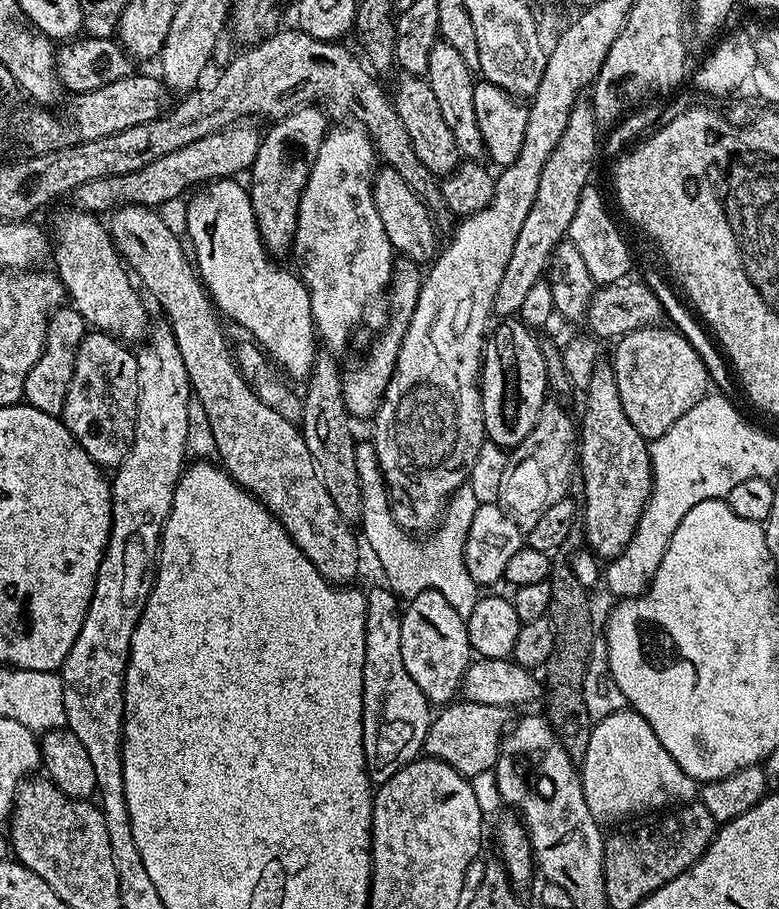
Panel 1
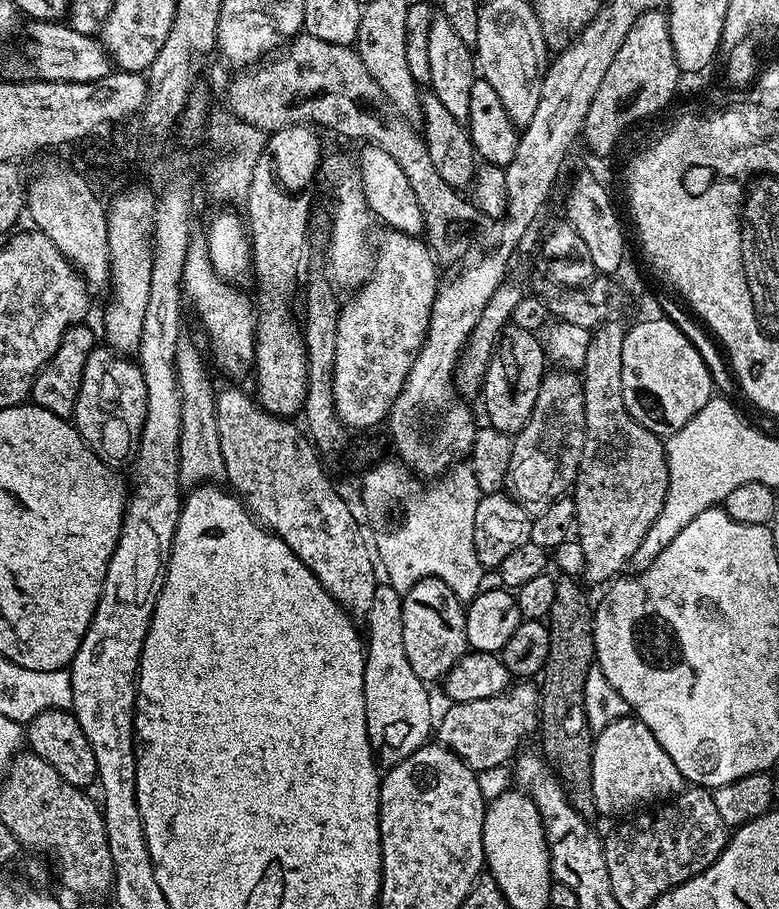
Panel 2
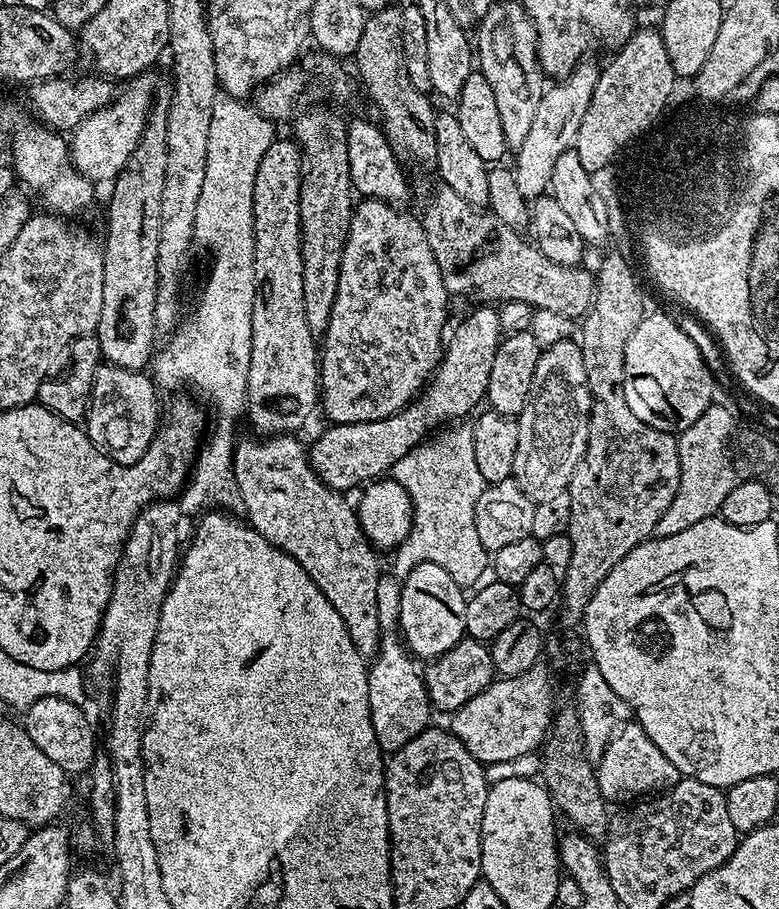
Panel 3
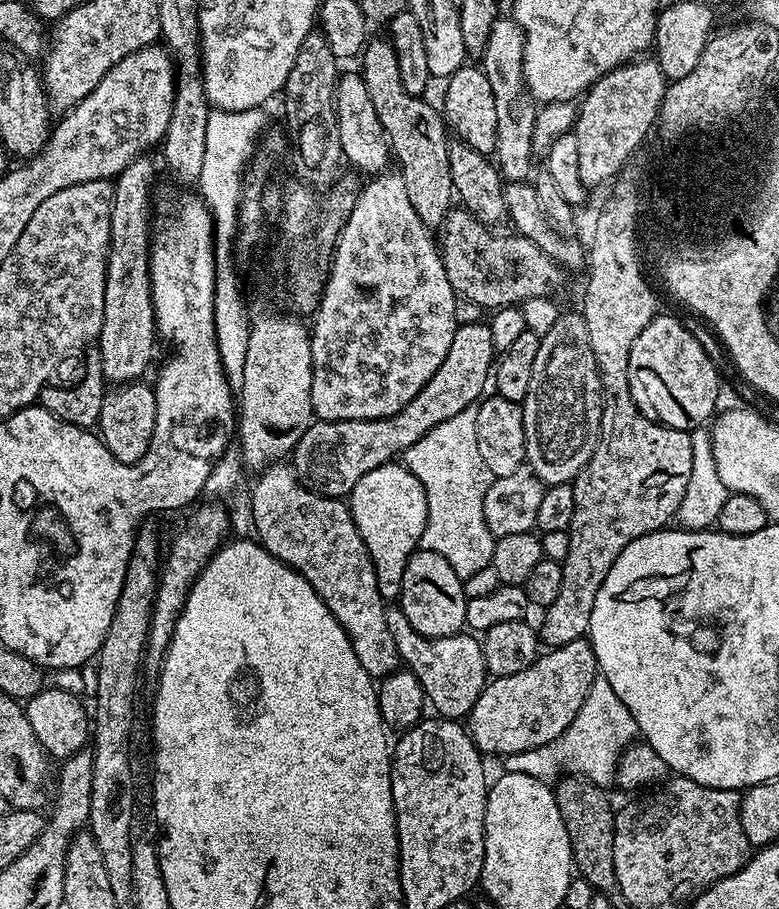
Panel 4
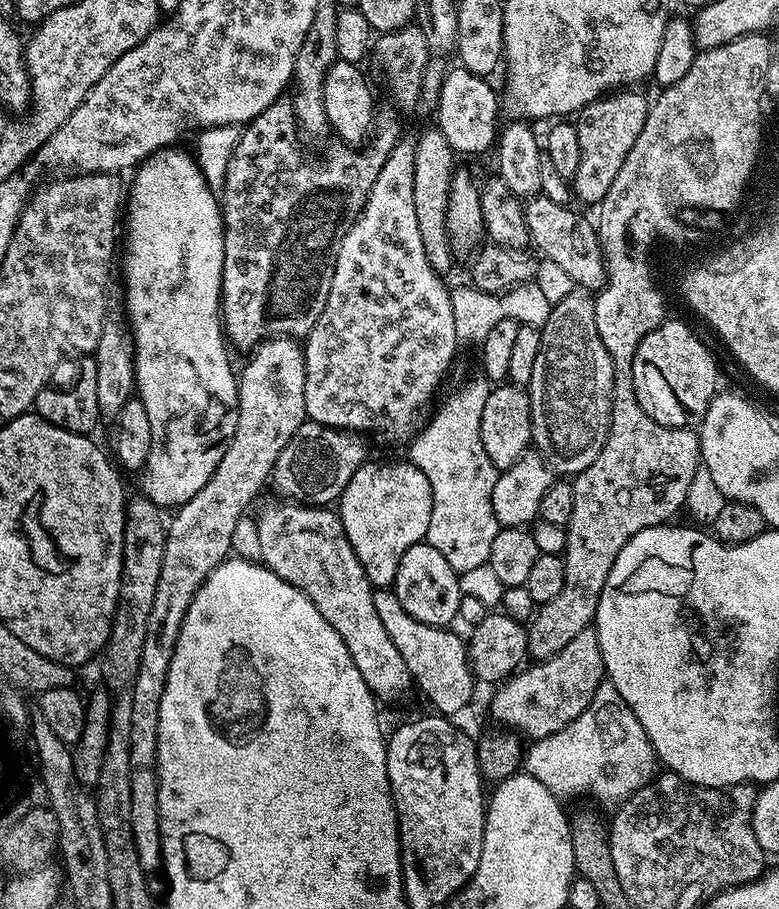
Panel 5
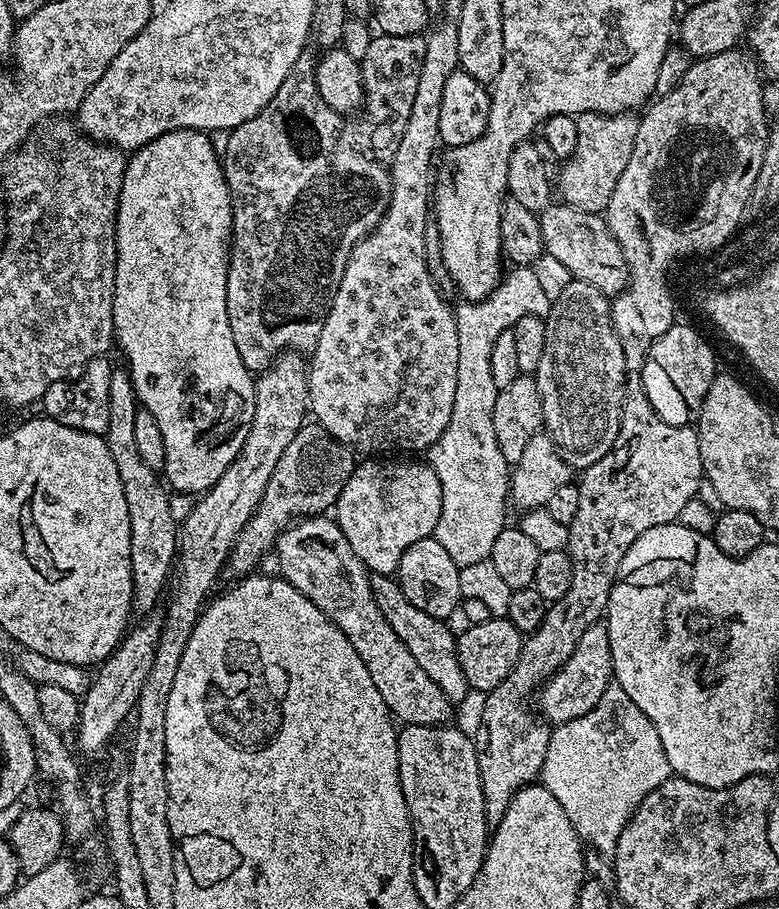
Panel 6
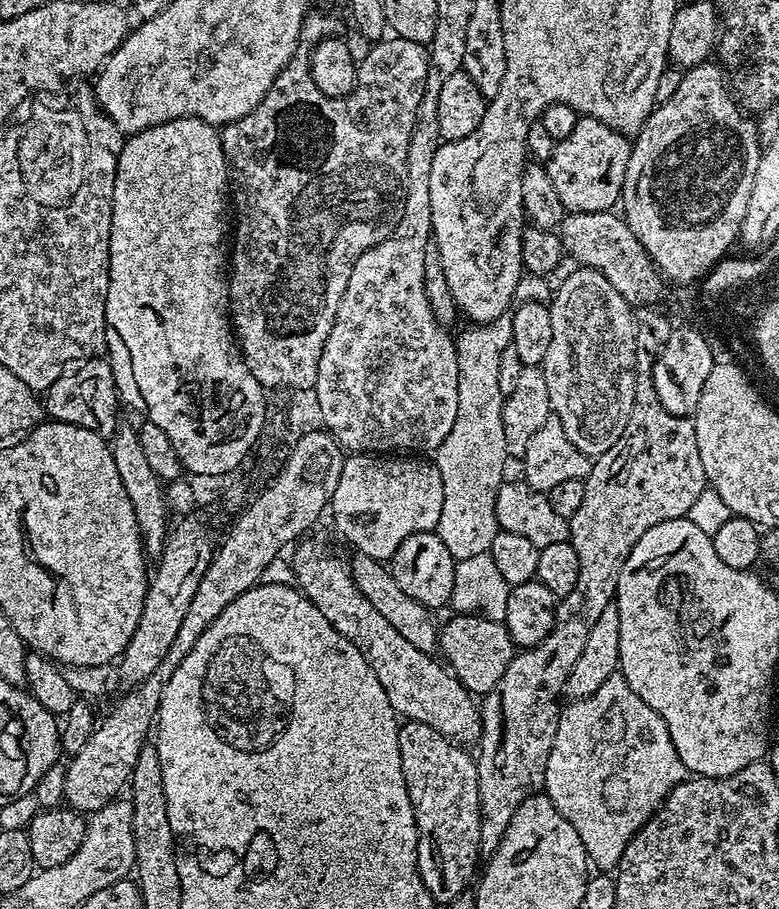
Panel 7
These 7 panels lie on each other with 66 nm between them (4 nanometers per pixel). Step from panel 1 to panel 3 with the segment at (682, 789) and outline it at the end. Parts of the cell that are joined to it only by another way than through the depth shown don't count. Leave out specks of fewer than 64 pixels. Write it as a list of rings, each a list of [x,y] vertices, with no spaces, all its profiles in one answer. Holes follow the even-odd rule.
[[[635,722],[623,725],[612,737],[608,749],[599,757],[596,777],[605,800],[609,802],[632,802],[637,798],[667,790],[682,779],[674,762],[670,762],[670,758],[666,758],[666,754],[662,754],[662,750],[654,746],[654,742],[650,742],[646,730],[642,730],[642,726]]]

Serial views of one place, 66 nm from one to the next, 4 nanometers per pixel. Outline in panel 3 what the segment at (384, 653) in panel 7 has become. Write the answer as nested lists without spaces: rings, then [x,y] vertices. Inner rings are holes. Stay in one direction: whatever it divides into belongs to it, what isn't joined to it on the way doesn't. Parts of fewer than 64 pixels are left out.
[[[292,434],[260,438],[255,444],[252,440],[242,439],[233,450],[233,468],[237,475],[238,490],[241,491],[242,512],[248,515],[247,523],[266,542],[278,546],[326,594],[326,602],[338,610],[338,618],[346,622],[346,630],[350,634],[350,642],[360,652],[361,656],[371,658],[380,648],[380,623],[376,607],[378,606],[378,582],[382,575],[380,564],[376,561],[377,549],[369,544],[364,532],[360,529],[360,518],[355,507],[348,505],[348,496],[334,491],[316,477],[312,463],[308,461],[308,448],[296,441]]]

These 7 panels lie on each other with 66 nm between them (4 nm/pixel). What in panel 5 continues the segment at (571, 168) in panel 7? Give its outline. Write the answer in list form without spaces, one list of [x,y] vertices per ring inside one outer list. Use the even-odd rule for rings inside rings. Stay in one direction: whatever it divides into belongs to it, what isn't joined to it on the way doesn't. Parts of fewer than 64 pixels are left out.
[[[617,90],[601,96],[580,109],[575,117],[578,143],[582,149],[576,176],[570,181],[576,200],[585,200],[592,206],[599,205],[606,198],[606,190],[610,190],[614,178],[618,178],[618,170],[622,170],[626,154],[630,154],[634,142],[638,142],[638,134],[642,134],[642,126],[646,126],[650,100],[636,91],[640,90]]]

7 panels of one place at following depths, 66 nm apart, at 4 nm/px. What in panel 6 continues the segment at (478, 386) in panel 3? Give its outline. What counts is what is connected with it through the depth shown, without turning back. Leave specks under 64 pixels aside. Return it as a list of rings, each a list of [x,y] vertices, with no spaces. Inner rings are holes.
[[[305,423],[298,434],[294,434],[290,446],[286,446],[286,454],[278,458],[278,466],[274,466],[274,474],[270,474],[270,482],[266,482],[266,490],[256,513],[250,522],[246,522],[246,526],[242,526],[228,556],[227,571],[232,571],[236,578],[255,573],[259,569],[256,567],[260,559],[275,549],[276,539],[289,524],[301,518],[327,513],[335,505],[342,494],[342,486],[346,486],[357,463],[357,457],[348,445],[335,440],[319,424]]]

